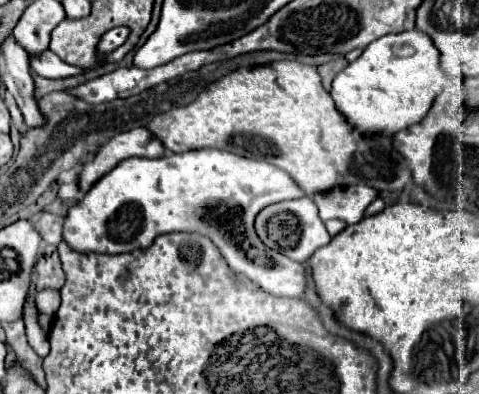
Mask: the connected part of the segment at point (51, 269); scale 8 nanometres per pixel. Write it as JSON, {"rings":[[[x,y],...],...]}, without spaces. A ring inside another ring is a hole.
{"rings":[[[43,246],[39,252],[39,262],[35,264],[37,272],[37,292],[51,288],[51,290],[61,290],[65,282],[65,272],[61,268],[57,248],[55,246]]]}

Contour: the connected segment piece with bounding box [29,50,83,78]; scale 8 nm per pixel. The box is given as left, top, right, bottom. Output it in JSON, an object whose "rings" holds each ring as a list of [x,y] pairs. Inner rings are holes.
{"rings":[[[43,50],[43,54],[31,54],[29,62],[31,62],[31,68],[43,78],[65,78],[65,76],[83,72],[83,70],[77,70],[75,66],[59,62],[59,58],[51,50]]]}

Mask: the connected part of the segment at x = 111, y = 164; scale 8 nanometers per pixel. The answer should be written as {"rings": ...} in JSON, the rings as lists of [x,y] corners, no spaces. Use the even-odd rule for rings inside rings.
{"rings":[[[135,128],[123,134],[117,134],[109,142],[105,142],[91,162],[85,162],[79,174],[79,188],[87,192],[95,180],[109,174],[121,160],[131,156],[145,156],[145,158],[159,158],[167,152],[167,148],[153,138],[149,128]]]}

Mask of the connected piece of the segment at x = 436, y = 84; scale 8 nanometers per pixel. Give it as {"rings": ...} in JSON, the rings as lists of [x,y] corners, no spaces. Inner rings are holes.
{"rings":[[[409,30],[399,34],[387,34],[379,40],[373,40],[365,52],[351,62],[345,70],[341,70],[333,80],[331,96],[339,108],[339,112],[361,132],[361,134],[397,134],[399,130],[409,128],[425,118],[435,96],[451,82],[451,76],[441,68],[441,54],[437,46],[423,34],[421,30]],[[403,48],[411,48],[413,52],[407,56]]]}

